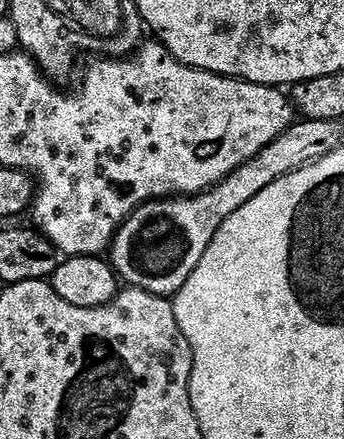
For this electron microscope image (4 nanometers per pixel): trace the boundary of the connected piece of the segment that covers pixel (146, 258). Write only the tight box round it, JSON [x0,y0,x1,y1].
[111,159,268,297]

